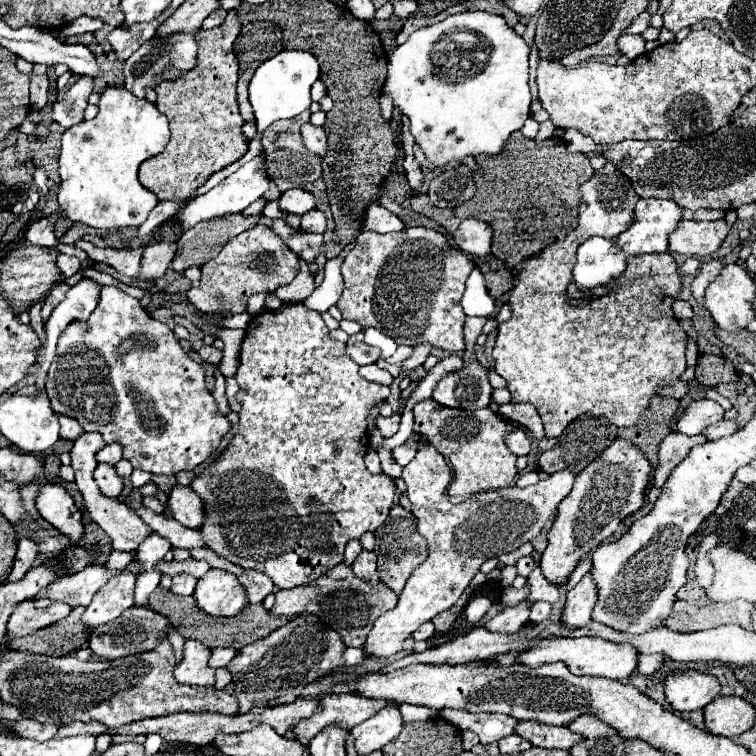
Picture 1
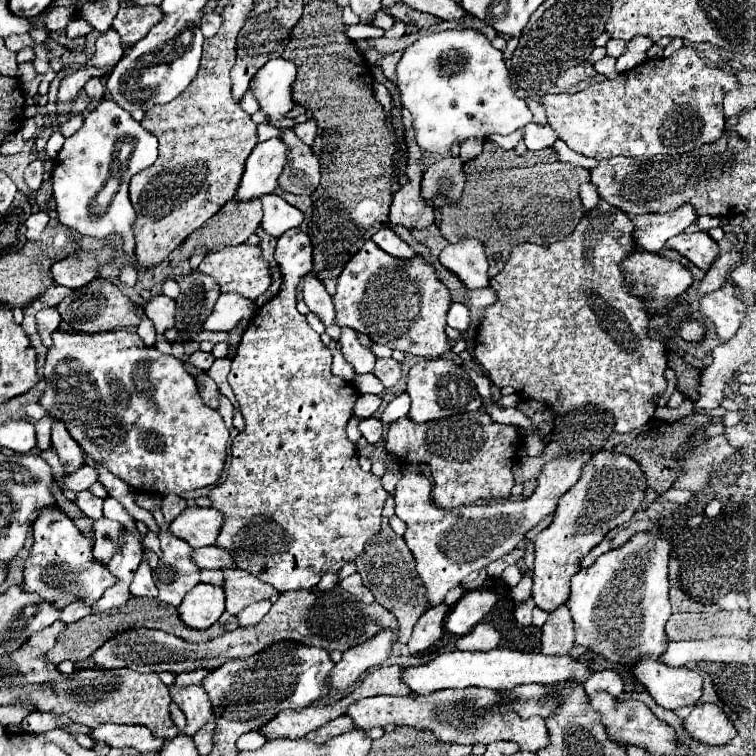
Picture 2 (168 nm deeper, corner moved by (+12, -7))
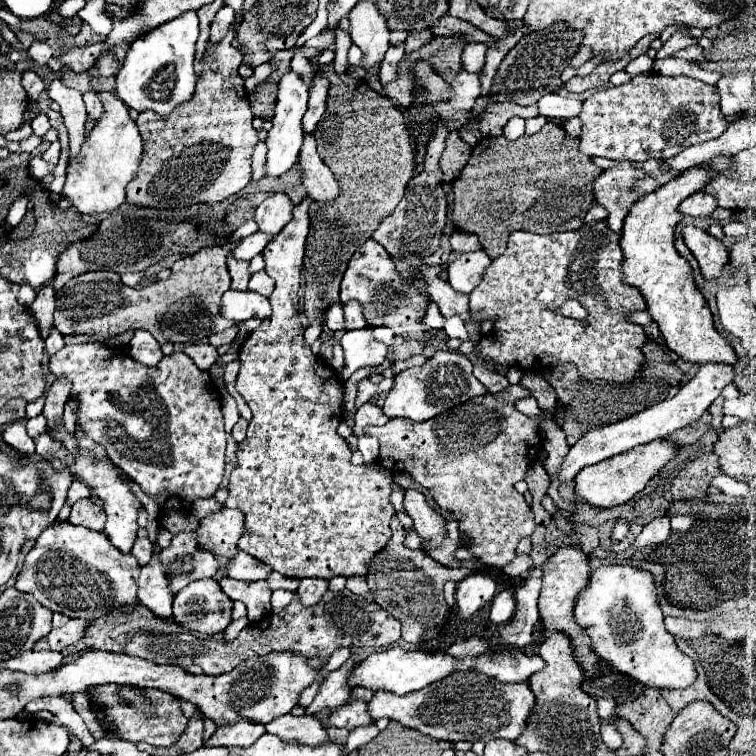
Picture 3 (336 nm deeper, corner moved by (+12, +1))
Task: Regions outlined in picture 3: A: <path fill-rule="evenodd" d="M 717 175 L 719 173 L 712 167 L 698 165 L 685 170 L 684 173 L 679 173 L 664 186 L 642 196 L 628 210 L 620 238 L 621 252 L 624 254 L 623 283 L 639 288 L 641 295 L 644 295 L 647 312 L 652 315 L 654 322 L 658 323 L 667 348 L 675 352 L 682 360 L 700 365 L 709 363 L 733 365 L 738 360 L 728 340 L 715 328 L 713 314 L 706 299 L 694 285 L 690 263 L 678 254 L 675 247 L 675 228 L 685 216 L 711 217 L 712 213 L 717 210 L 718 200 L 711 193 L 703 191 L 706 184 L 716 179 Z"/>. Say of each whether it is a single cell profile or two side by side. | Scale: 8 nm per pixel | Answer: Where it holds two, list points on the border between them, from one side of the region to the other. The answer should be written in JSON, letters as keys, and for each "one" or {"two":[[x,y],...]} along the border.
{"A":{"two":[[702,191],[692,193],[679,205],[678,210],[684,216]]}}

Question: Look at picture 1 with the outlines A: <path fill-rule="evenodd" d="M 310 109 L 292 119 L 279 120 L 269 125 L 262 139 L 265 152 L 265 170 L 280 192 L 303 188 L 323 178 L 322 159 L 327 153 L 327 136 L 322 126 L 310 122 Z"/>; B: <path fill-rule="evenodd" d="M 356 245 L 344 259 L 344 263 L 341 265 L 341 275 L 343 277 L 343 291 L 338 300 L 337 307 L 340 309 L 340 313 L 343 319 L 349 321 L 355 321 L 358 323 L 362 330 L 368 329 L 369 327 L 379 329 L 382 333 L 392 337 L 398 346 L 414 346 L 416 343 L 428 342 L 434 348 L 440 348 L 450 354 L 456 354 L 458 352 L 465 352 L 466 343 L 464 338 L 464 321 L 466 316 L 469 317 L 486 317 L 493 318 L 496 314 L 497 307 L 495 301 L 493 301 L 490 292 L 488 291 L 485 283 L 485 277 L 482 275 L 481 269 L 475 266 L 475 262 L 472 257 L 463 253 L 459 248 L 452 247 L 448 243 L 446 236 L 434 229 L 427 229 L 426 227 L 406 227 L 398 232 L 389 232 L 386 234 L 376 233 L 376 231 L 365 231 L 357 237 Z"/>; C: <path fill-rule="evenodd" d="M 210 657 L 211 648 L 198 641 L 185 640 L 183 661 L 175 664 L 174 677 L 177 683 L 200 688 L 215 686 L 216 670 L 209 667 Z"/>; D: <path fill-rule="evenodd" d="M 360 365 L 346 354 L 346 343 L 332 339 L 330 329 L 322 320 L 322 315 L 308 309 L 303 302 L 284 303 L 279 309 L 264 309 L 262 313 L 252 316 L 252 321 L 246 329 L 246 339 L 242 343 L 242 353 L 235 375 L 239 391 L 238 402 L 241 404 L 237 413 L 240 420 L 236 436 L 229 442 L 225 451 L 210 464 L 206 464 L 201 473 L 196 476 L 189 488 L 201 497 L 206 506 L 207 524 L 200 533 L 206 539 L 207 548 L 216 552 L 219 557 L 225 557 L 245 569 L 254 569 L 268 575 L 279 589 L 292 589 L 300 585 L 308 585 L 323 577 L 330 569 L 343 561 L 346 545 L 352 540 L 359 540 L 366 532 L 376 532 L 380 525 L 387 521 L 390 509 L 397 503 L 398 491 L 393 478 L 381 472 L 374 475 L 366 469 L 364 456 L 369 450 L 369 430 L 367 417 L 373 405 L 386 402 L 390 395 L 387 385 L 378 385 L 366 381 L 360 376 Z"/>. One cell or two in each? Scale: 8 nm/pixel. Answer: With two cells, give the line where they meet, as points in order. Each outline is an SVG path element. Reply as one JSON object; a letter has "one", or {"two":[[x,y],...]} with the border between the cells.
{"A":{"two":[[309,122],[307,121],[300,128],[302,142],[307,148],[322,158]]},"B":{"two":[[475,266],[465,280],[464,292],[459,301],[461,310],[466,315]]},"C":"one","D":"one"}

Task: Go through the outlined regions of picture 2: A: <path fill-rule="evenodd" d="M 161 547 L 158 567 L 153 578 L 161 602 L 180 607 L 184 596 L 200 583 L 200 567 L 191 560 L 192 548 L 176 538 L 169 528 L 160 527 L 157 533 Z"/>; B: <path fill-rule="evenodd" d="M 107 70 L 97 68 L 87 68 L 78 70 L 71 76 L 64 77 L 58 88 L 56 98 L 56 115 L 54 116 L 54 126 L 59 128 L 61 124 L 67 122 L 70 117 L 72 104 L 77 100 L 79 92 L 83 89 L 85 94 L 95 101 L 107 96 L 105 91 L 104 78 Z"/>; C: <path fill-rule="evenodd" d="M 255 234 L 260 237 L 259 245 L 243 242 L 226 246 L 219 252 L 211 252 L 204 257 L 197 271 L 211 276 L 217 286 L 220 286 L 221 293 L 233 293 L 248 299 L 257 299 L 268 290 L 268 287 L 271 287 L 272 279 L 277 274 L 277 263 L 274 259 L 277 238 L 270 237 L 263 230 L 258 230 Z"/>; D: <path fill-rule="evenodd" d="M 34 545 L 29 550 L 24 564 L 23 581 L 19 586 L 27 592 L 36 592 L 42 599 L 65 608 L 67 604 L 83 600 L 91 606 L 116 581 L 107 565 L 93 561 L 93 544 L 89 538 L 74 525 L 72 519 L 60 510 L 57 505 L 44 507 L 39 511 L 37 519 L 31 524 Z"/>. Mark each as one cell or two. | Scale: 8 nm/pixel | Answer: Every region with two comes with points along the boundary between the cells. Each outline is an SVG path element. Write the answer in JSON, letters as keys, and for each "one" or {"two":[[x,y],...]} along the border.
{"A":"one","B":{"two":[[103,78],[93,75],[83,85],[83,89]]},"C":{"two":[[259,244],[263,256],[268,261],[270,272],[274,276]]},"D":"one"}

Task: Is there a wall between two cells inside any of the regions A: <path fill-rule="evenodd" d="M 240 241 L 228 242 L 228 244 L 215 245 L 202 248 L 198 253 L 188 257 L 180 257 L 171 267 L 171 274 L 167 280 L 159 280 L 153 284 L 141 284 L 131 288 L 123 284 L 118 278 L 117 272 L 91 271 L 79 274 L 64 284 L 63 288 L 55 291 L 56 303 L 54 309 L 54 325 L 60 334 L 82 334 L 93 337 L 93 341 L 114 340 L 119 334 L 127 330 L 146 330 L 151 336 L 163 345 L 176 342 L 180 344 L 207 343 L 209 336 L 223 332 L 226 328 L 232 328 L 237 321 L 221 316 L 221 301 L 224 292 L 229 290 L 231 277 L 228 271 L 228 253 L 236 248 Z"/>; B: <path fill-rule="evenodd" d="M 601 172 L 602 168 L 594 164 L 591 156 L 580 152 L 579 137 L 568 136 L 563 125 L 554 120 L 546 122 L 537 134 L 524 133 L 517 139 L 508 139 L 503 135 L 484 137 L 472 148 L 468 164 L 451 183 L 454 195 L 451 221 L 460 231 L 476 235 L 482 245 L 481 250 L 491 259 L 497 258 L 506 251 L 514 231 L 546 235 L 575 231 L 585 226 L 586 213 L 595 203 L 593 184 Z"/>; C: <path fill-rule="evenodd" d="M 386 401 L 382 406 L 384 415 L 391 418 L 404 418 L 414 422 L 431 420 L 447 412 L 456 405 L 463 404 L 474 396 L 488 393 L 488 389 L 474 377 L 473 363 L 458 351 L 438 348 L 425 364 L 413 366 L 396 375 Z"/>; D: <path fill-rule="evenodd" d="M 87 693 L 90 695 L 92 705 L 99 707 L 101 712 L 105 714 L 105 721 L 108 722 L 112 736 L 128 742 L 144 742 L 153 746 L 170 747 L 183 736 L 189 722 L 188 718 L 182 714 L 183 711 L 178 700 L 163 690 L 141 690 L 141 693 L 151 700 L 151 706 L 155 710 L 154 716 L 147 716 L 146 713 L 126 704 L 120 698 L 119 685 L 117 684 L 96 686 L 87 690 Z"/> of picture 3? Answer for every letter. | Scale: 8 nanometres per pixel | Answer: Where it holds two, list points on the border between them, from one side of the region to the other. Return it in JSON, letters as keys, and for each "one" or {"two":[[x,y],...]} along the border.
{"A":"one","B":"one","C":"one","D":"one"}

